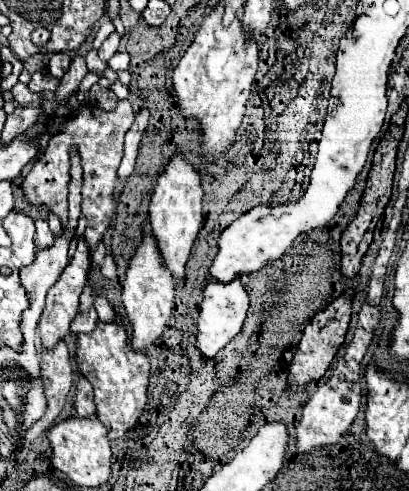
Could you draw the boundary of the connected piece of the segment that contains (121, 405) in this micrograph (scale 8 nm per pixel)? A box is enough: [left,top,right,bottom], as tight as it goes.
[75,319,149,441]

